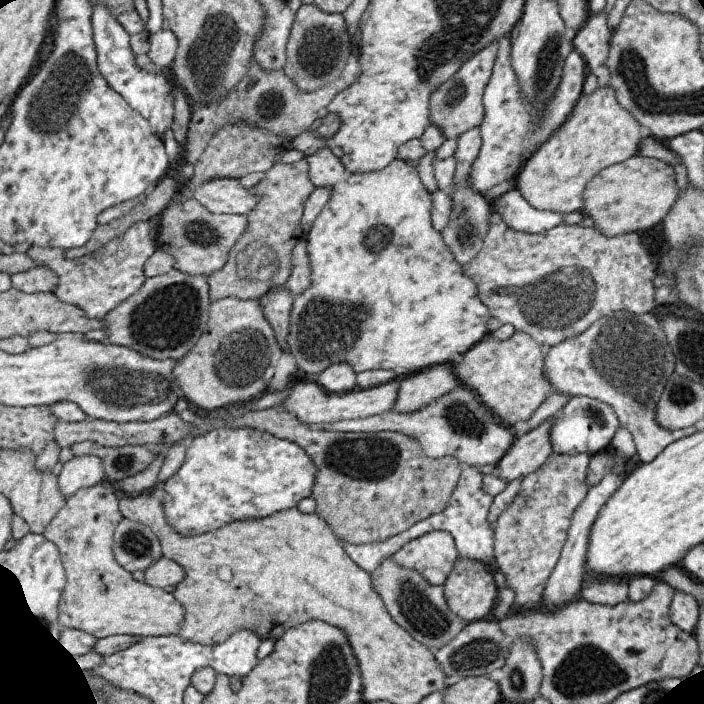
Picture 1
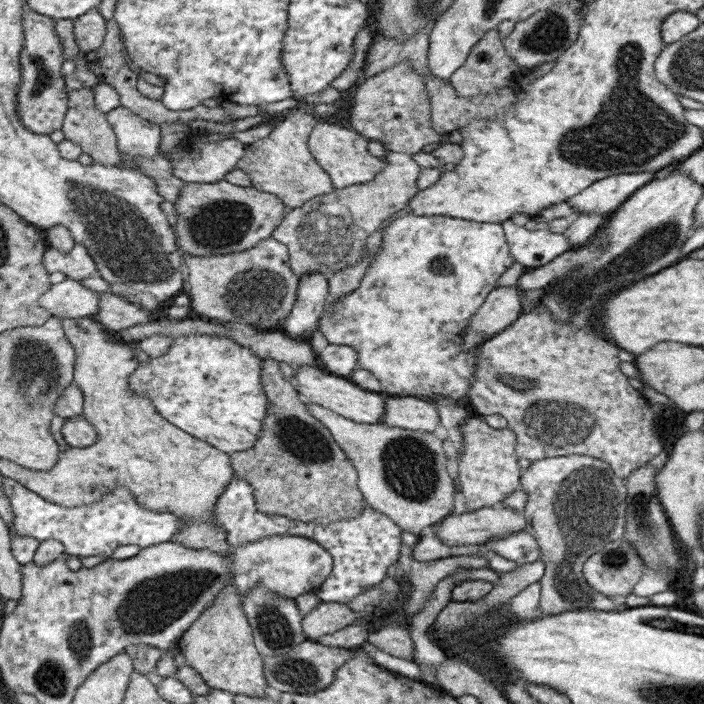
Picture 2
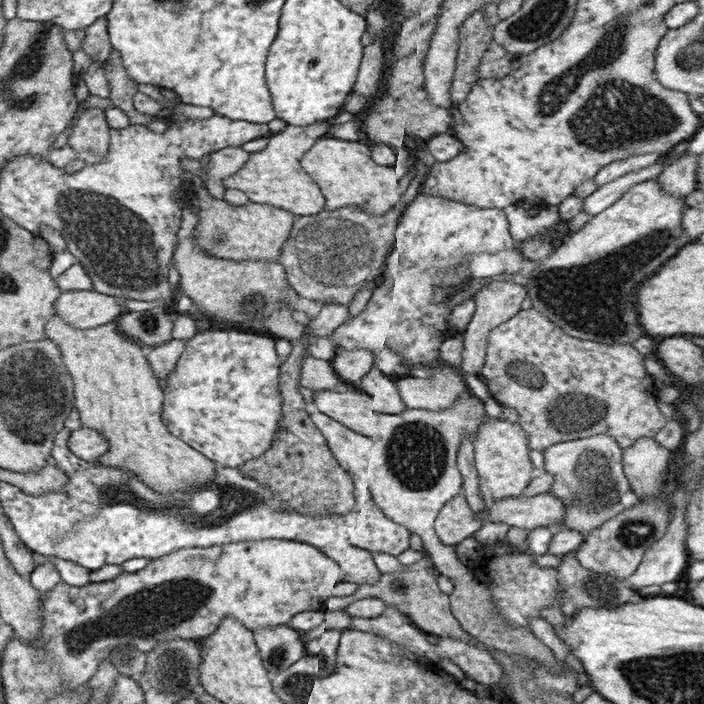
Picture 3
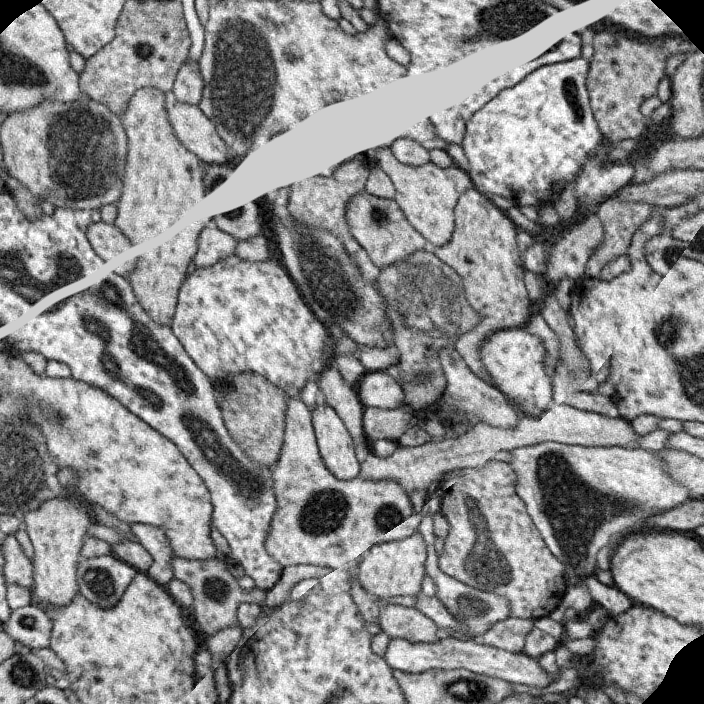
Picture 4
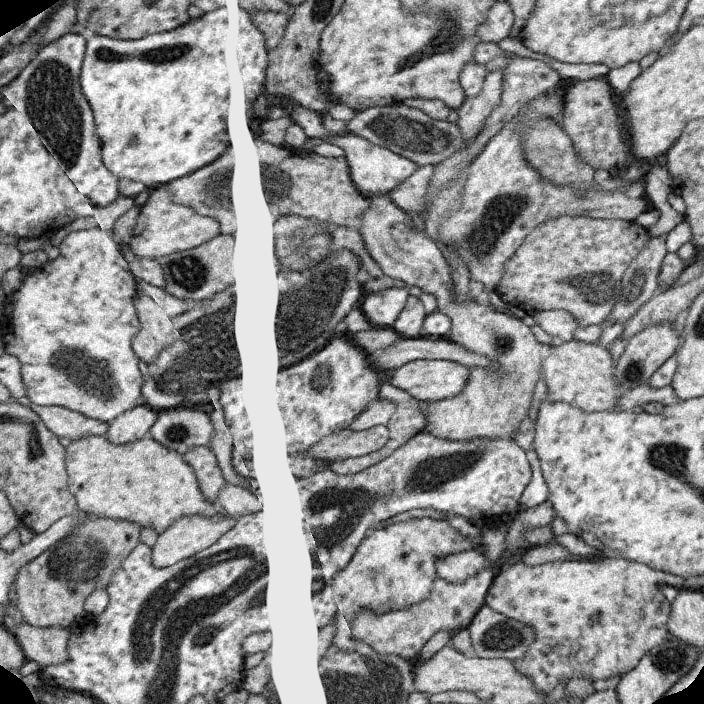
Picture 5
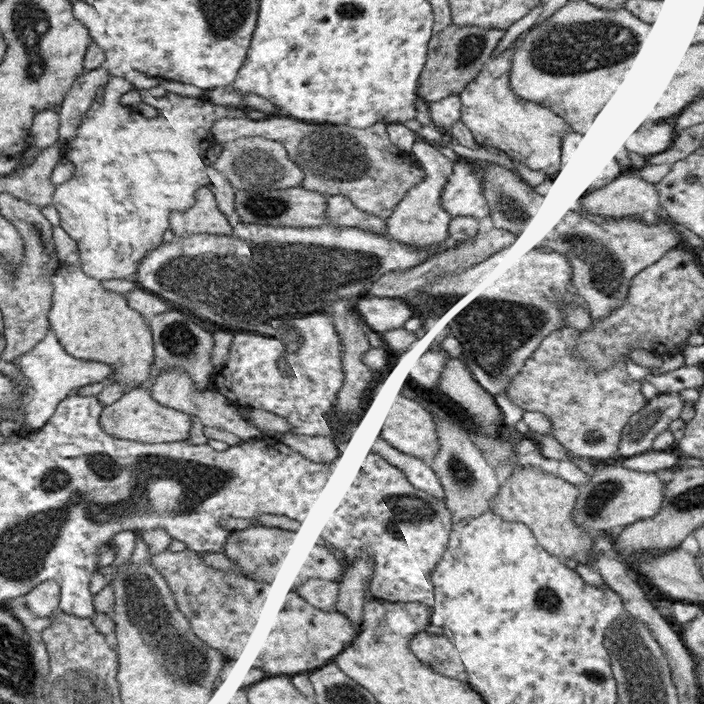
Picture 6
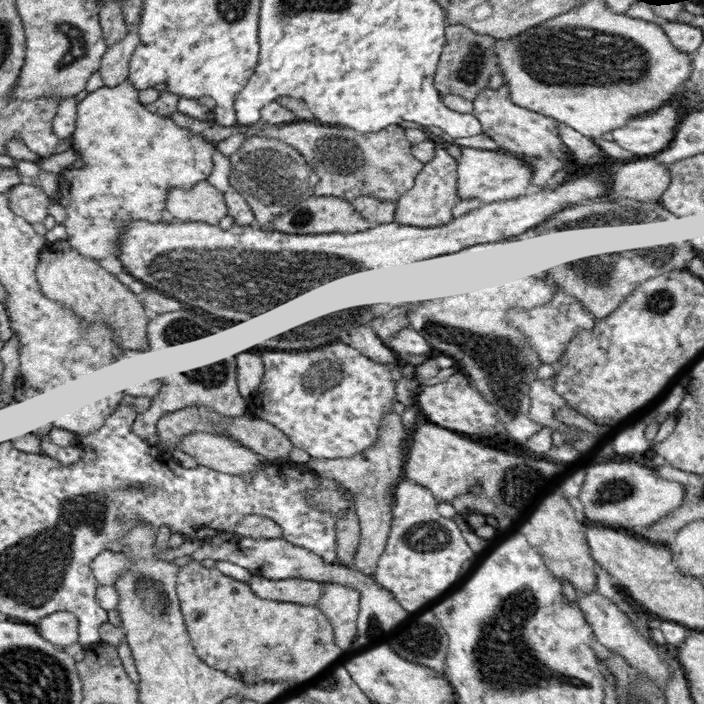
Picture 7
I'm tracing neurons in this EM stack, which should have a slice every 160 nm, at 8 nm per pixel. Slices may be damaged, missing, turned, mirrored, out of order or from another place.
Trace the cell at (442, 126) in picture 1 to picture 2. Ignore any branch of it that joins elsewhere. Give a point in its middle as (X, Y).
(603, 197)

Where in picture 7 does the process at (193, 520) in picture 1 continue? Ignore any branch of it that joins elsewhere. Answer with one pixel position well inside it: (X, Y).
(329, 403)

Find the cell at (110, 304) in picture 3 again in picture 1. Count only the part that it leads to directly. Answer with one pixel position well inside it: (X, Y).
(82, 471)

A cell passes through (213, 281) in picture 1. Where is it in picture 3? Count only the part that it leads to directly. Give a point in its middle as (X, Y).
(329, 255)

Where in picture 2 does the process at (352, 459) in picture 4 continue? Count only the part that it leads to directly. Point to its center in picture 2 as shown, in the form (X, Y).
(338, 394)

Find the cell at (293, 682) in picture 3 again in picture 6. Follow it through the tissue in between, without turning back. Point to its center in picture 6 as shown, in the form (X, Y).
(352, 703)

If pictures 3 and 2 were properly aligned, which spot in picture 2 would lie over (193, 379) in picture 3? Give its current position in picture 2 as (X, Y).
(195, 366)

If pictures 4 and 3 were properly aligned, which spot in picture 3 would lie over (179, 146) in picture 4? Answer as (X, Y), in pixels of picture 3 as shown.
(101, 327)

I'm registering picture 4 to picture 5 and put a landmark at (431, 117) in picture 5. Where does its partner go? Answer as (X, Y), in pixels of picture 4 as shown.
(615, 386)

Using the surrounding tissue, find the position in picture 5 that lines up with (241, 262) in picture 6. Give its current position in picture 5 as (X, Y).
(197, 320)

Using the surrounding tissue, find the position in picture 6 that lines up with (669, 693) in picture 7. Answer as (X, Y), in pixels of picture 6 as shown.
(675, 677)

